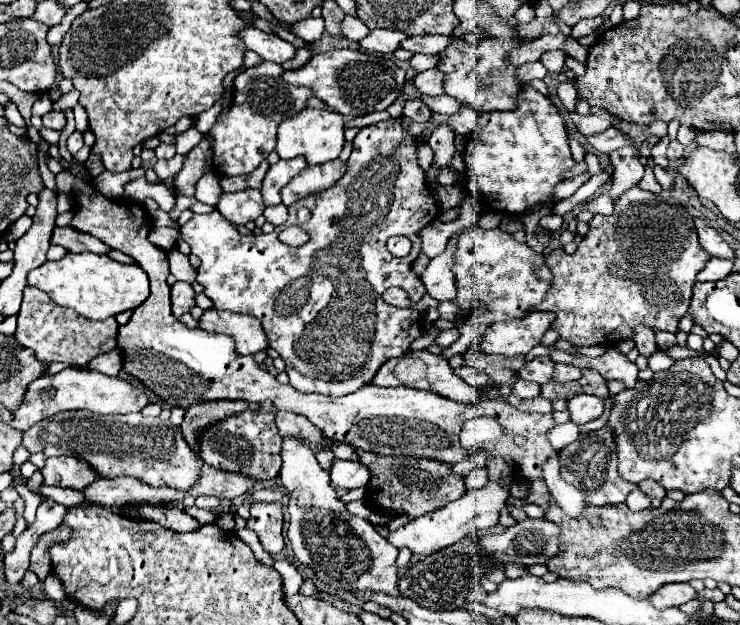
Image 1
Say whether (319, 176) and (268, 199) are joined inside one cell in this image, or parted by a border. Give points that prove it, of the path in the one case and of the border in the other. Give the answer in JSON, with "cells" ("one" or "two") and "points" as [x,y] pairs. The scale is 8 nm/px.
{"cells":"two","points":[[282,203],[281,191],[283,187],[293,177],[304,171],[306,166]]}

